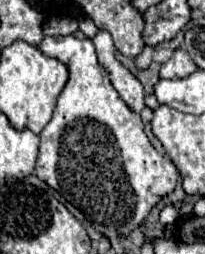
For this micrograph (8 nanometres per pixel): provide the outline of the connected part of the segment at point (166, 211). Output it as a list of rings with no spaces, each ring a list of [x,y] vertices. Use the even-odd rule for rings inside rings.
[[[166,205],[166,207],[162,209],[162,213],[160,213],[159,222],[162,223],[162,225],[170,225],[170,223],[174,223],[178,217],[180,217],[178,209],[176,209],[174,205]]]

